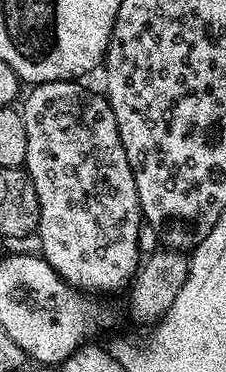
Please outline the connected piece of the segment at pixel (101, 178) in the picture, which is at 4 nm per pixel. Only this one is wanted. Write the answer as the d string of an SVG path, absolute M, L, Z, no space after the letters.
M53 80L53 81L46 81L43 84L34 85L29 89L29 93L22 105L21 103L21 112L23 115L23 122L25 123L25 159L27 160L27 164L25 166L26 171L29 176L31 176L31 182L33 183L33 187L37 191L37 203L39 204L39 227L38 227L38 234L39 238L41 239L41 243L43 244L43 252L42 257L46 259L49 263L49 267L53 267L53 271L57 271L57 275L61 275L67 280L71 286L75 289L82 291L84 294L87 295L95 295L91 293L111 293L114 289L119 289L128 284L131 278L135 276L136 269L139 268L141 264L141 252L139 253L139 225L140 229L141 226L144 224L143 219L143 212L141 211L141 207L139 206L139 200L137 199L137 183L133 179L133 171L129 167L129 159L125 159L125 147L121 147L121 135L117 131L117 119L113 119L113 111L112 108L109 107L109 103L107 98L104 94L99 93L99 95L89 91L83 86L82 82L79 81L63 81L63 80Z

